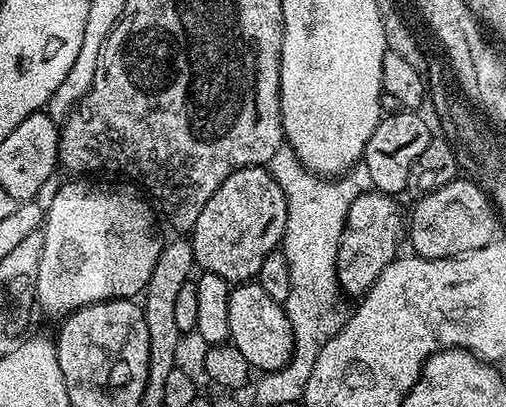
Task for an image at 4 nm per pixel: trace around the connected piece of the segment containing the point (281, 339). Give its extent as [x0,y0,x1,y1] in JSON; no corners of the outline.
[229,283,293,373]

